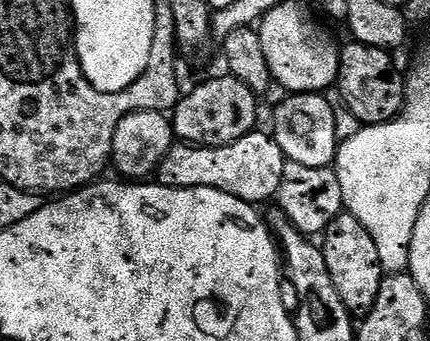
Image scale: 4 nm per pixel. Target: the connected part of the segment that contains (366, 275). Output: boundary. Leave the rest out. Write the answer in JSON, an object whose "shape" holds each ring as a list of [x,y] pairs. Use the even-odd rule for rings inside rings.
{"shape":[[[341,213],[330,221],[326,231],[322,250],[326,257],[326,269],[330,269],[330,277],[334,280],[334,289],[338,289],[342,305],[346,305],[353,316],[363,317],[374,305],[378,289],[382,289],[382,281],[386,277],[378,257],[378,245],[374,245],[374,237],[370,237],[366,225],[362,225],[358,217],[347,213]]]}

